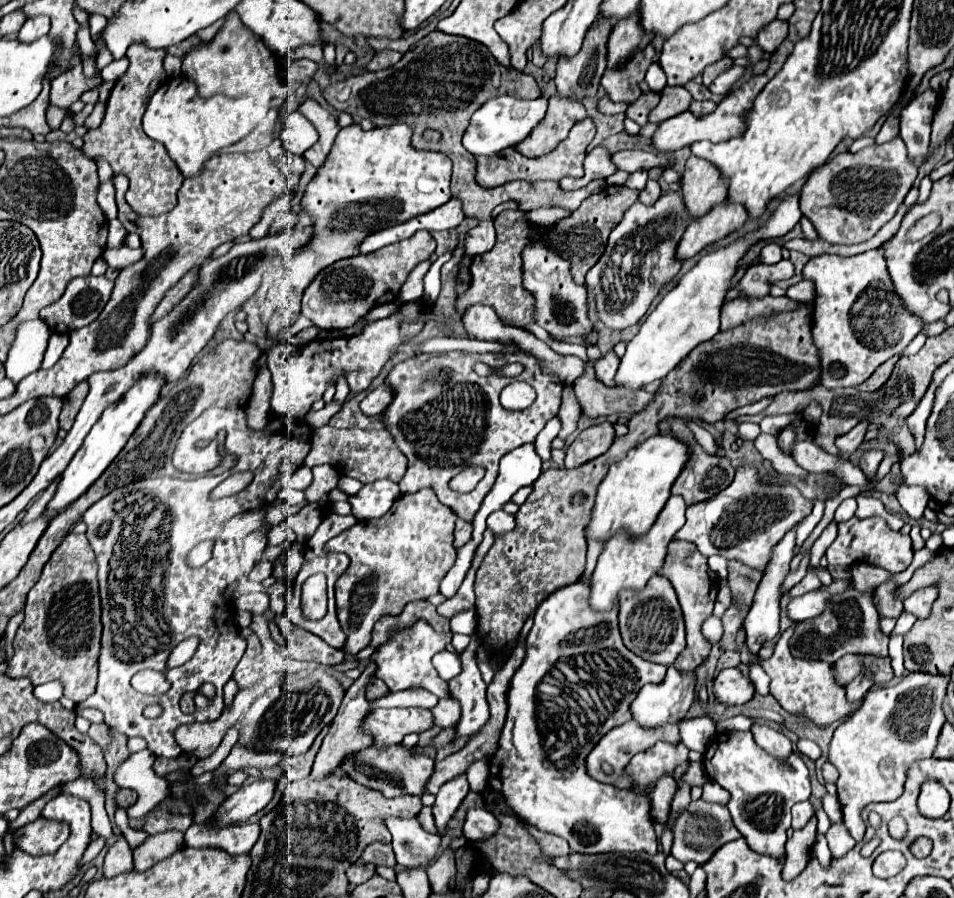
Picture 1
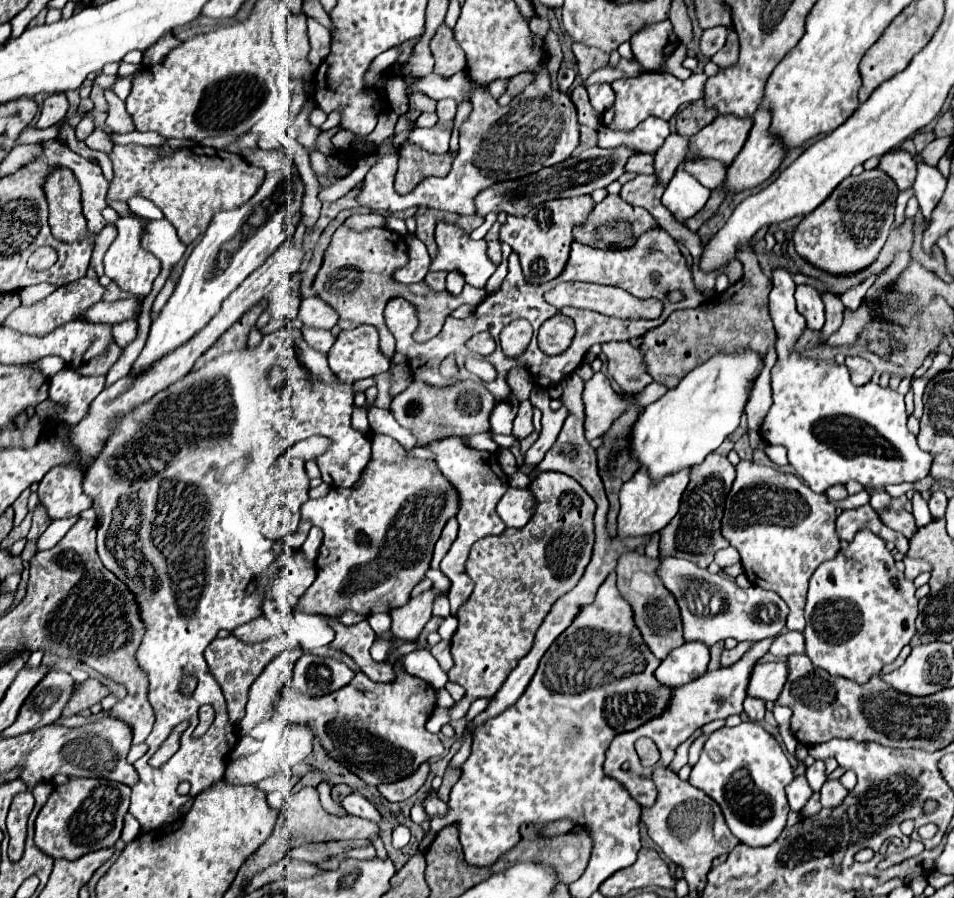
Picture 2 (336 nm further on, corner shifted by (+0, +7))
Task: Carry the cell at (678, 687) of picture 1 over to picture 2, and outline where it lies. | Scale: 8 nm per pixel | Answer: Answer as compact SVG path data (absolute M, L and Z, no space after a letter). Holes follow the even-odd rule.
M684 642L680 648L674 648L656 668L656 678L672 688L678 688L682 684L688 684L690 680L696 680L698 676L702 676L708 668L710 662L710 648L704 642Z

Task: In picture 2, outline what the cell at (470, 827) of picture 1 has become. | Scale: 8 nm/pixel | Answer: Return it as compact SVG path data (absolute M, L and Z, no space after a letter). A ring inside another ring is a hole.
M430 790L428 796L426 796L426 800L424 800L424 810L426 810L426 814L432 818L432 816L438 816L438 814L446 812L446 804Z

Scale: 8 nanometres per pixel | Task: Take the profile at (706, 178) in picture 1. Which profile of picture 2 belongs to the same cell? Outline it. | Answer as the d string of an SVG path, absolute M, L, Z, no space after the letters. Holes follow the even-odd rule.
M718 114L712 124L690 138L690 152L702 158L714 158L722 160L724 164L732 164L732 160L742 150L750 128L752 118Z

